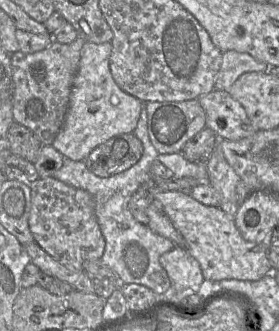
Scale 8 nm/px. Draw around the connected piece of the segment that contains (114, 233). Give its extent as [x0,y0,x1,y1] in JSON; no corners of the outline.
[53,105,176,296]

